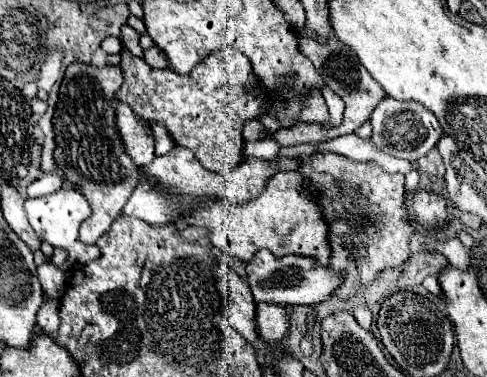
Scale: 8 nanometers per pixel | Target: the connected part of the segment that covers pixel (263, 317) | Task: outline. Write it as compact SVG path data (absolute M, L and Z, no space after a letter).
M256 302L256 332L264 342L276 342L288 334L288 312L272 302Z

